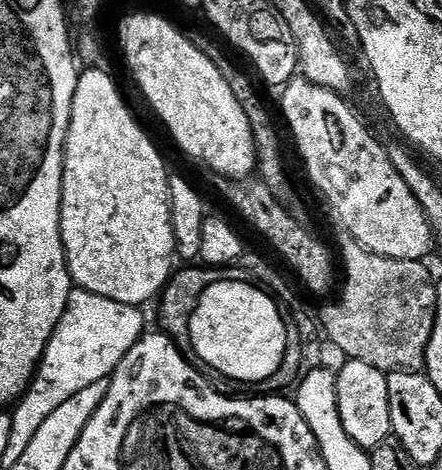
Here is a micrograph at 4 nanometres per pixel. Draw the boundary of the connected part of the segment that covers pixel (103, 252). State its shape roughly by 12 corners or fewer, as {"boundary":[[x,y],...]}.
{"boundary":[[103,70],[63,149],[78,289],[142,307],[177,255],[169,173]]}

